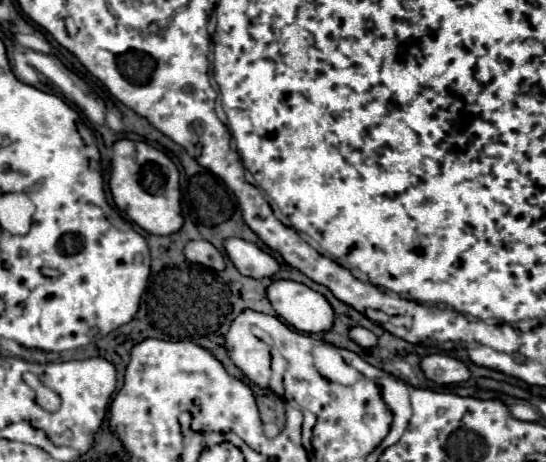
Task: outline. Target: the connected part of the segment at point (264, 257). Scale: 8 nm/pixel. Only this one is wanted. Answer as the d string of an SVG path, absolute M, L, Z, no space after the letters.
M226 238L224 250L226 250L230 262L244 276L262 278L262 276L270 276L278 270L278 262L270 254L262 252L258 246L254 246L252 242L246 242L242 238Z

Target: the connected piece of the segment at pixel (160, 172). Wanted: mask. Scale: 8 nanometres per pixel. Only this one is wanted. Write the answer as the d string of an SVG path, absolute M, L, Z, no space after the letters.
M118 140L112 144L110 156L110 192L112 198L130 220L134 220L142 230L150 234L172 234L182 228L180 216L180 190L178 190L178 168L174 162L154 146L146 142L132 142L132 140Z

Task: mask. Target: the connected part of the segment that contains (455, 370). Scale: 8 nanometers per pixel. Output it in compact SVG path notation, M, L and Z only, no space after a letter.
M428 354L420 360L424 376L436 384L458 384L470 378L464 362L446 354Z

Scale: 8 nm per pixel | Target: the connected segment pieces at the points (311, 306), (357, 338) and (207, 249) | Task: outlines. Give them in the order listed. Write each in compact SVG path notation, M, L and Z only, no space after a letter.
M272 280L266 286L268 300L276 314L306 334L318 334L332 326L334 312L328 300L312 288L292 280Z
M362 326L350 328L350 330L348 330L348 336L350 336L350 340L354 340L356 344L360 344L362 348L372 348L372 346L376 346L376 336L374 336L370 330L362 328Z
M190 240L184 246L184 256L190 262L202 264L202 266L208 266L208 268L214 268L214 270L222 270L224 268L222 254L206 240Z

